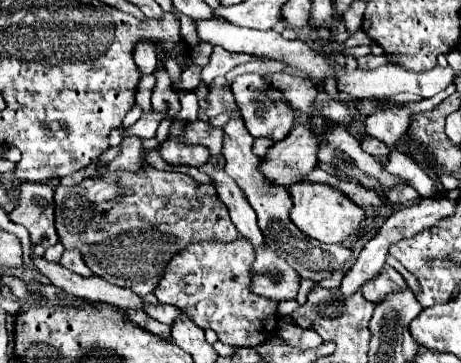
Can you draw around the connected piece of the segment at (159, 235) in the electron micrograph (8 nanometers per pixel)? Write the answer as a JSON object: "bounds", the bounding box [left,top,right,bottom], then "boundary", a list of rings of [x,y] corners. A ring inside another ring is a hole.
{"bounds":[54,151,238,295],"boundary":[[[146,151],[142,153],[142,163],[146,163],[142,171],[106,171],[106,175],[84,179],[74,187],[58,185],[54,187],[54,203],[58,237],[66,249],[80,249],[92,273],[104,277],[108,283],[132,289],[138,295],[148,295],[154,291],[166,265],[174,255],[178,255],[178,251],[204,241],[234,243],[234,239],[238,239],[238,231],[212,185],[200,185],[186,173],[160,171],[152,167]]]}

